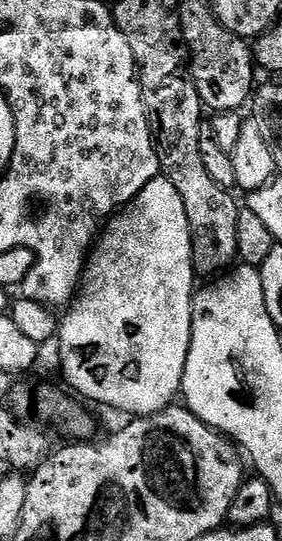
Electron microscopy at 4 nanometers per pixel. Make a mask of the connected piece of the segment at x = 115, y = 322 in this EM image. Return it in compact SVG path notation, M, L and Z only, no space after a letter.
M159 175L106 222L104 232L89 254L80 288L65 310L66 318L61 318L56 346L62 356L62 373L71 385L69 388L87 402L99 401L110 409L130 413L126 415L131 418L169 409L182 388L190 350L194 281L192 239L184 199L180 199L168 178Z

